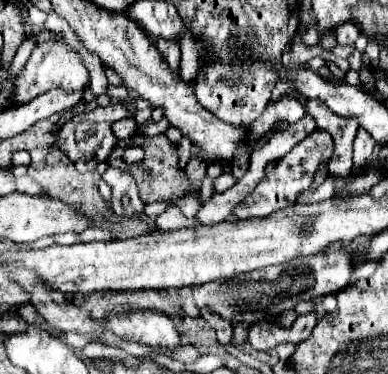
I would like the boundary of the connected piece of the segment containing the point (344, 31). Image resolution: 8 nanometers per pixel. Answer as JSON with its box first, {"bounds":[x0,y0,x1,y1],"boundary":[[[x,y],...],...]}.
{"bounds":[333,21,359,45],"boundary":[[[349,21],[345,25],[337,25],[333,29],[333,33],[337,37],[337,45],[353,45],[355,39],[359,37],[357,29],[353,29],[353,23],[349,23]]]}

